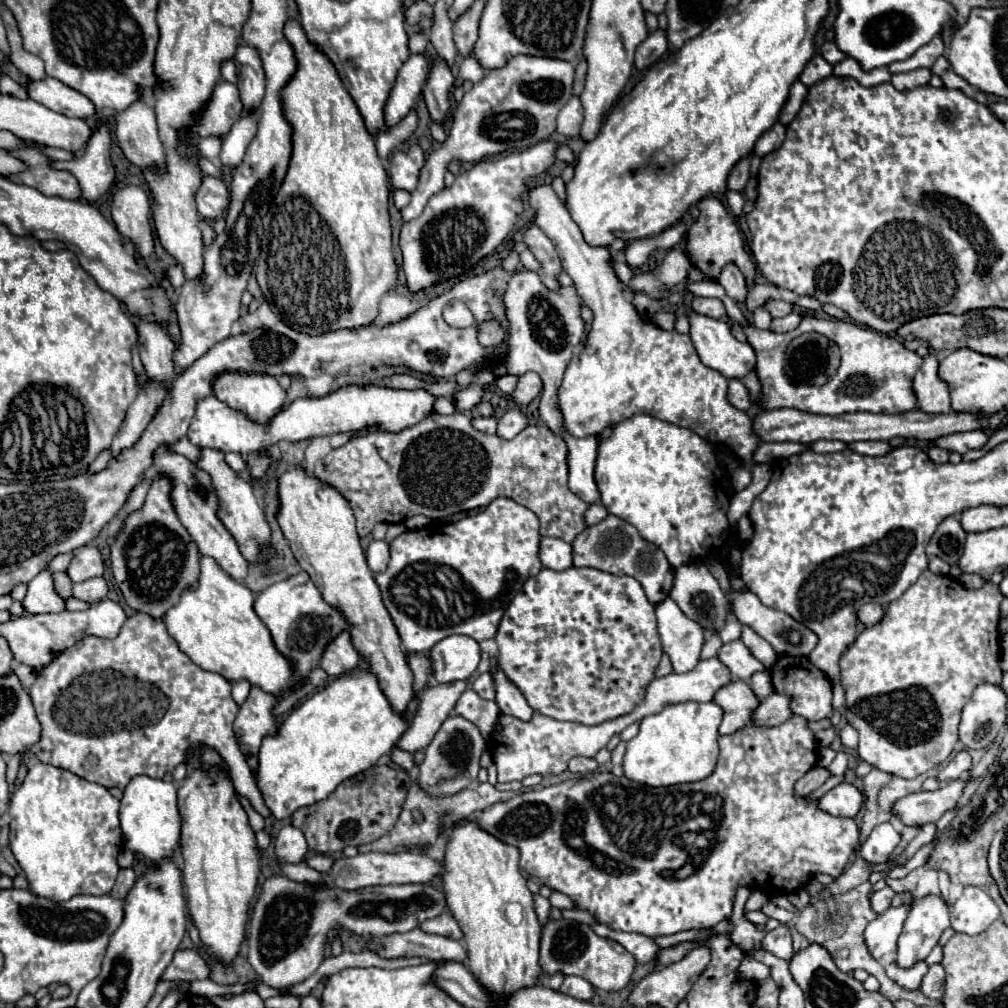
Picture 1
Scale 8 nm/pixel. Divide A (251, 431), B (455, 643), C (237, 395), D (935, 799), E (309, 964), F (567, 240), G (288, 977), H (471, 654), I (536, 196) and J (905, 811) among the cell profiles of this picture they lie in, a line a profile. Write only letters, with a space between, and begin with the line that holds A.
A
B H
C
D J
E G
F I

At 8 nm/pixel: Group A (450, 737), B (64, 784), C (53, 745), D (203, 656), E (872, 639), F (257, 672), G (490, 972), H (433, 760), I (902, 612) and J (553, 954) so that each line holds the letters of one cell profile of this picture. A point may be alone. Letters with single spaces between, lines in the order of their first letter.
A H
B
C
D F
E I
G
J

